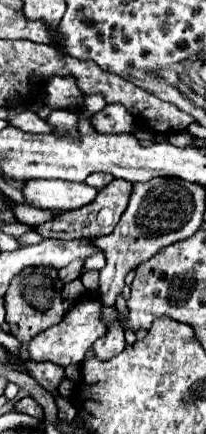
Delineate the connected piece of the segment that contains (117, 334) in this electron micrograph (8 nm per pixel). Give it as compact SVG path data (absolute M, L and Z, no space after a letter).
M111 322L109 332L93 344L95 358L97 358L97 360L103 360L103 362L105 362L105 360L111 360L111 358L117 356L119 352L123 352L123 348L125 348L125 336L123 336L121 328L119 328L115 322Z

